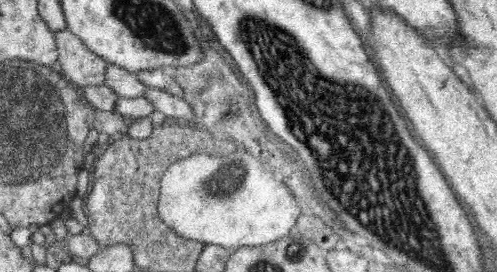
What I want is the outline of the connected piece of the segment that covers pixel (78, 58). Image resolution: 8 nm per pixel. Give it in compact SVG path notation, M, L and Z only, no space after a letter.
M67 28L55 32L54 38L61 73L69 82L75 82L80 88L104 84L108 64L106 60L98 54L91 53L83 45L83 41L76 34L68 32Z

